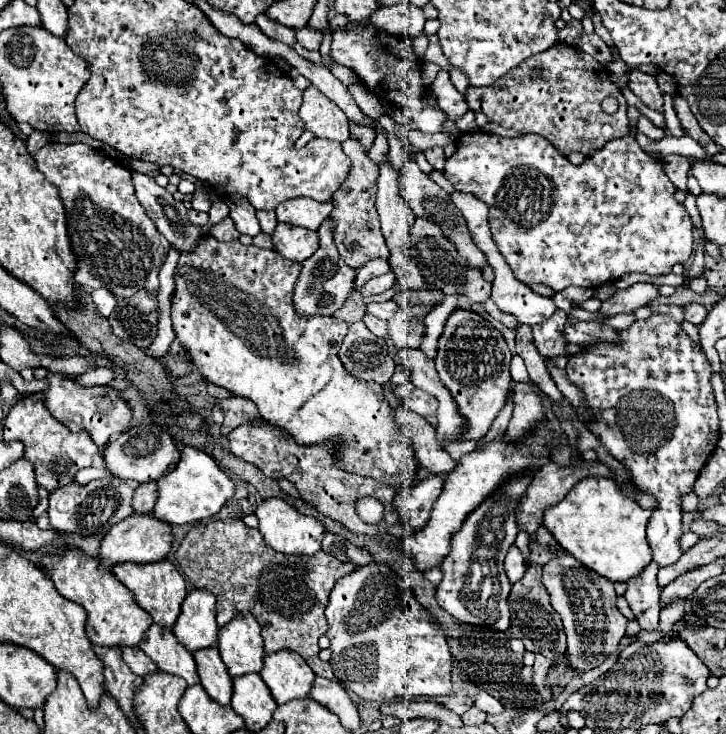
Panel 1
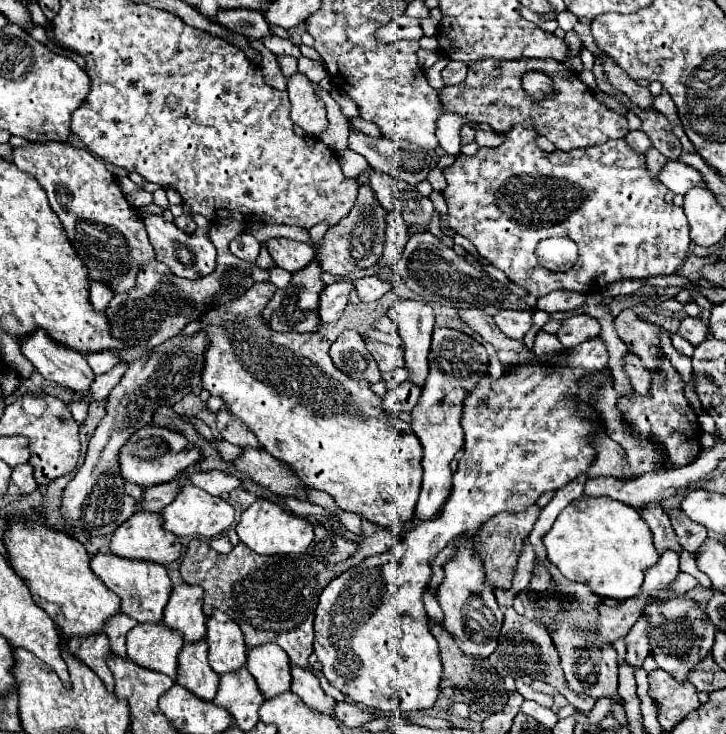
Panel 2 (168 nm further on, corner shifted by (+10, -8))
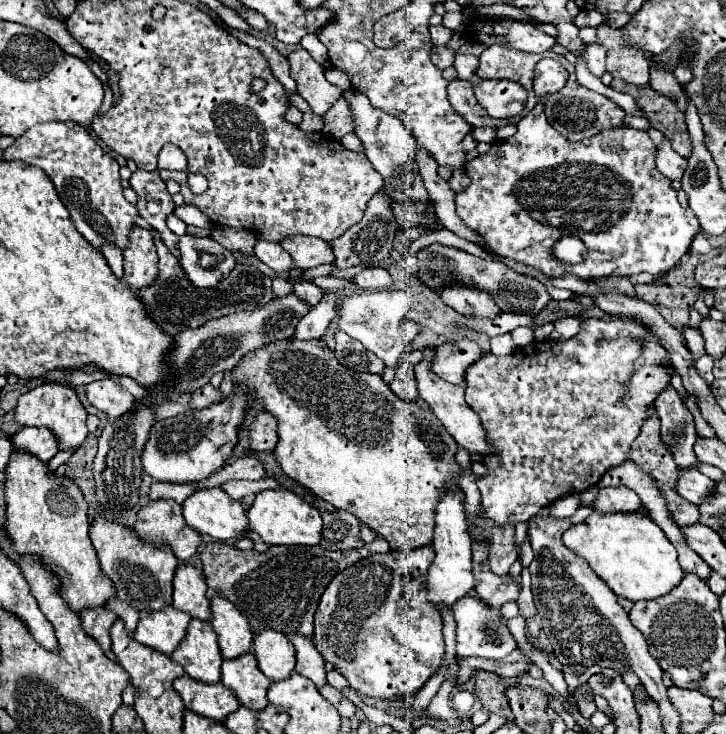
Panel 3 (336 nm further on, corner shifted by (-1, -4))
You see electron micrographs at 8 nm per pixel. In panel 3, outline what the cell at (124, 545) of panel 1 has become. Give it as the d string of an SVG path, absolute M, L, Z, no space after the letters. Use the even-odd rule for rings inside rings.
M172 499L150 501L146 507L142 507L138 511L134 531L140 537L150 539L154 545L168 543L180 561L188 561L202 541L200 533L186 525L182 505Z

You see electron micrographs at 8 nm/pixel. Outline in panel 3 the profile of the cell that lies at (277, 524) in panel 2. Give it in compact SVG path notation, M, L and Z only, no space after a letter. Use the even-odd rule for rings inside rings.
M286 489L258 493L252 507L248 509L248 519L250 519L250 529L256 531L268 545L318 545L320 543L322 519L318 509Z

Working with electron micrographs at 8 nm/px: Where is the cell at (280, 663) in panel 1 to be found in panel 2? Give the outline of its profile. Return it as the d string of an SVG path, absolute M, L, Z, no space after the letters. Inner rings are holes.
M265 643L253 647L247 653L247 669L265 699L273 699L291 689L291 665L279 645Z

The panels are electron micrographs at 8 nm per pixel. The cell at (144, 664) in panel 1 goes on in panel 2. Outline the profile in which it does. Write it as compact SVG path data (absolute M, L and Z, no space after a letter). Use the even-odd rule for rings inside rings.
M119 613L115 617L111 617L107 621L107 627L105 627L105 633L109 637L109 645L111 645L111 651L115 657L121 657L121 659L127 659L127 653L125 653L125 637L127 633L137 625L137 621L133 621L131 617L127 617L125 613Z

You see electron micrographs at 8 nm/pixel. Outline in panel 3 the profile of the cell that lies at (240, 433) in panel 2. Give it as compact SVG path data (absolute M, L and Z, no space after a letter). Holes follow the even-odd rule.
M262 413L260 417L256 417L250 429L252 451L274 451L274 445L278 443L276 427L278 427L278 421L270 413Z

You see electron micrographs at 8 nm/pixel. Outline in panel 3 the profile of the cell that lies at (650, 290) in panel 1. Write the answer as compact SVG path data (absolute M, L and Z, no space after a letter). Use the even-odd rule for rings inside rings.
M576 317L558 319L554 323L554 331L550 333L550 341L566 341L566 339L574 337L580 331L580 323L582 323L582 319L576 319Z

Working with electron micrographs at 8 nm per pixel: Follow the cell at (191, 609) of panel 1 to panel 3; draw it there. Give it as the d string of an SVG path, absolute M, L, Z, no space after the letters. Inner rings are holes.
M180 563L174 573L174 607L200 621L210 619L210 601L206 597L204 573L198 567Z

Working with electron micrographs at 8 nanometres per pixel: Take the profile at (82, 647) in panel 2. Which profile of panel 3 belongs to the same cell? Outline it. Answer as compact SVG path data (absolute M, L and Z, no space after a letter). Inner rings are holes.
M96 607L96 609L84 609L80 611L82 627L84 631L94 637L104 651L110 649L110 627L116 621L116 615L106 609L106 607Z

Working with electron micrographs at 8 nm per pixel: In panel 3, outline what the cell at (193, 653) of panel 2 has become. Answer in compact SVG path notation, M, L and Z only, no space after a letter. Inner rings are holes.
M192 619L188 625L188 633L184 635L184 641L176 647L172 659L180 663L186 675L190 675L192 679L204 683L218 683L222 653L218 649L216 633L210 621Z

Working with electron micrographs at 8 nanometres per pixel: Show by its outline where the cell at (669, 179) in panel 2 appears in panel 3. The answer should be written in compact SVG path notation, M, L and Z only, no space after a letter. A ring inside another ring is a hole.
M664 139L658 147L656 147L656 169L666 175L668 179L676 179L680 181L684 175L684 167L688 165L688 161L684 157L680 157L668 139Z

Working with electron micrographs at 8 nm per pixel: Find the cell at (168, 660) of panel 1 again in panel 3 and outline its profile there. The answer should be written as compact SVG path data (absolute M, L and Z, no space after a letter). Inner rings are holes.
M172 605L158 611L140 611L140 625L136 625L134 639L164 655L172 655L184 639L190 619L188 613L178 611Z

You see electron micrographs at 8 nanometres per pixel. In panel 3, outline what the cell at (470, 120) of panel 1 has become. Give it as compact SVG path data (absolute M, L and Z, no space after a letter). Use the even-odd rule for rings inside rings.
M484 127L484 129L474 129L472 135L476 137L476 141L480 143L494 143L496 141L496 131L490 129L490 127Z

